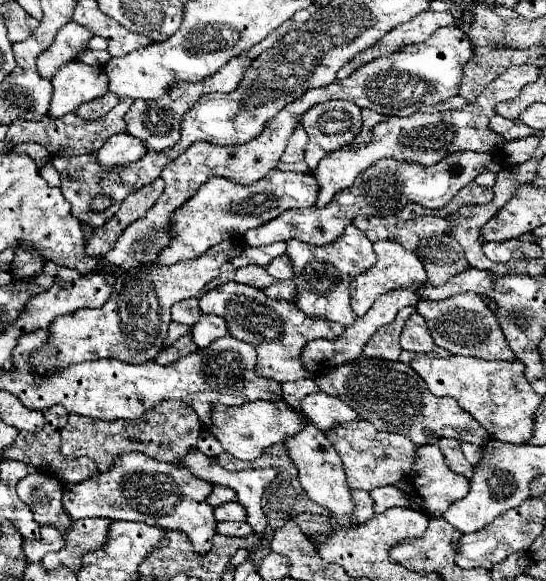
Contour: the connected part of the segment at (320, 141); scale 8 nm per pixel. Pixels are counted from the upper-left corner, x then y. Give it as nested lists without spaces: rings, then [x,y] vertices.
[[[328,101],[328,103],[320,103],[312,109],[308,109],[302,117],[302,127],[304,131],[308,133],[310,141],[308,141],[308,147],[306,147],[306,163],[310,169],[314,169],[320,159],[324,155],[328,155],[330,151],[336,151],[348,143],[354,141],[356,133],[360,133],[360,127],[362,127],[362,115],[360,115],[360,107],[356,107],[354,103],[350,101]]]

